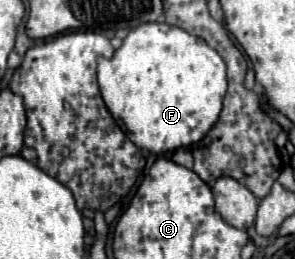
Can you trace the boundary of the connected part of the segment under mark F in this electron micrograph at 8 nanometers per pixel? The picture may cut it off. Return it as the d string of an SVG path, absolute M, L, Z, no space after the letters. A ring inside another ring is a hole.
M148 22L130 30L110 60L98 62L98 86L106 108L138 148L154 154L170 154L178 148L198 144L216 124L226 96L226 64L202 38L164 22Z

